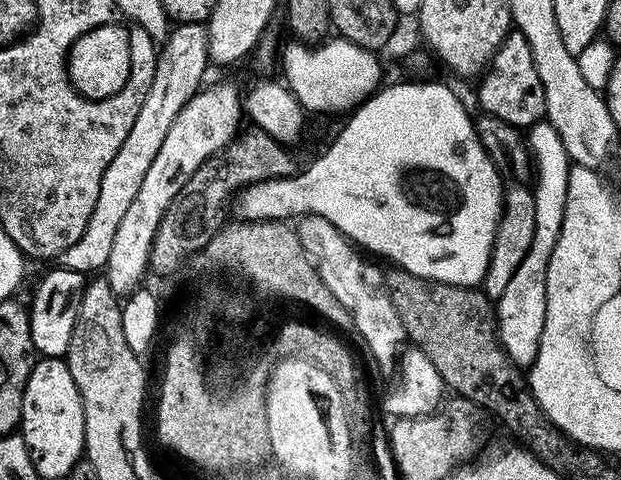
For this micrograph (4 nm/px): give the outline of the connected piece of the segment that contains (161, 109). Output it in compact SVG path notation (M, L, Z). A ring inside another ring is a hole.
M179 22L176 23L169 31L169 37L165 39L160 47L157 55L157 67L155 68L155 76L151 80L151 92L147 92L147 100L143 100L143 108L139 108L139 116L135 116L135 124L131 124L131 132L127 132L127 140L123 140L123 145L119 147L119 152L115 152L115 160L111 160L111 164L107 164L107 172L103 172L103 184L99 188L99 200L95 200L95 212L91 212L91 220L87 224L87 228L83 232L83 236L79 236L79 240L75 240L75 244L71 244L71 248L67 248L61 253L59 262L66 270L74 270L86 276L92 275L94 272L104 271L107 260L111 256L111 243L115 241L115 231L119 229L119 224L123 220L123 215L127 213L127 208L131 208L131 203L135 201L135 196L139 192L140 186L143 184L143 176L147 176L147 171L151 169L151 160L155 160L155 156L159 153L159 147L163 144L163 139L167 137L167 132L171 132L171 124L175 120L175 116L179 116L179 112L187 105L198 90L202 89L203 83L206 81L205 69L210 69L209 61L209 32L205 22Z

